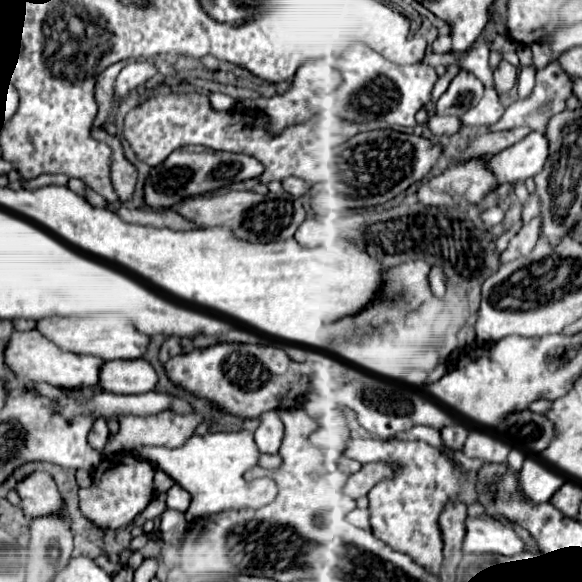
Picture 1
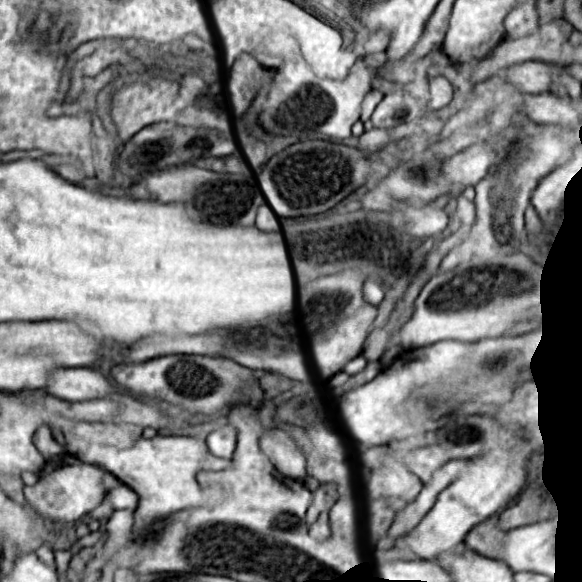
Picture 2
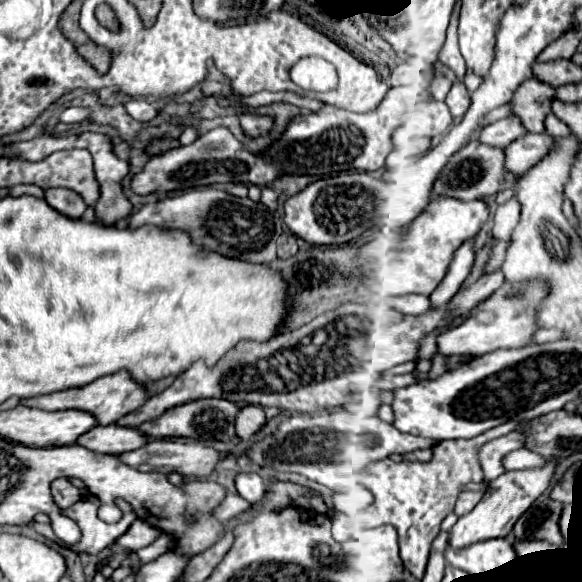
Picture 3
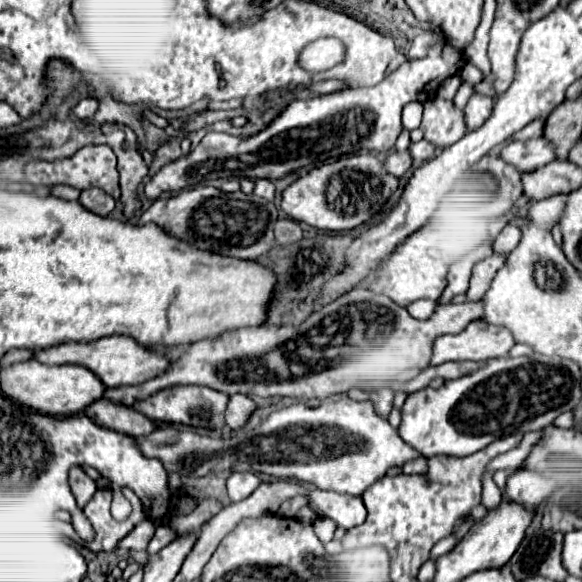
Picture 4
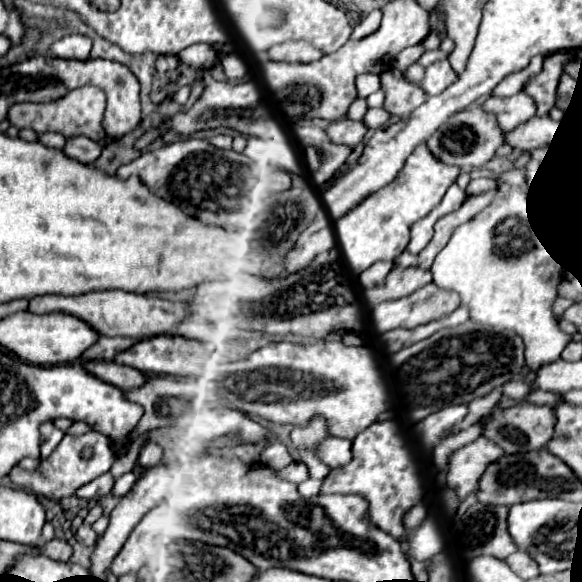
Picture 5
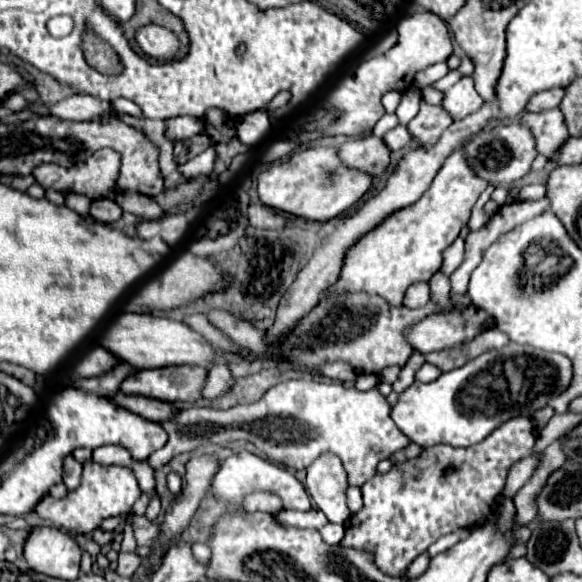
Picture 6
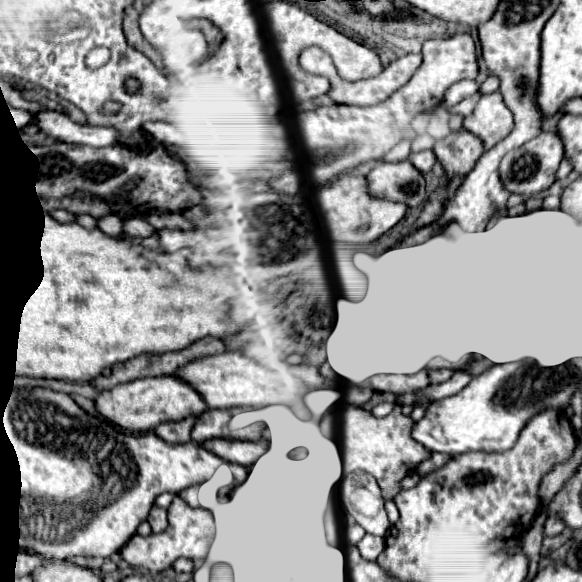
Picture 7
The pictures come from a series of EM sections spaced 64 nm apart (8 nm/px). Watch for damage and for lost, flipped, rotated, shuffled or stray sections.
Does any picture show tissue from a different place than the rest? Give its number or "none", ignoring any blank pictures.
none

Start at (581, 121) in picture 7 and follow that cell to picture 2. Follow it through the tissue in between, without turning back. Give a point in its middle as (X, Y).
(455, 144)

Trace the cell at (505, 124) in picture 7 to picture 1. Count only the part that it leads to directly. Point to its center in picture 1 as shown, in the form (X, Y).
(506, 74)

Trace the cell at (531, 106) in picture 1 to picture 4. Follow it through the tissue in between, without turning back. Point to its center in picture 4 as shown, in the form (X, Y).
(566, 126)

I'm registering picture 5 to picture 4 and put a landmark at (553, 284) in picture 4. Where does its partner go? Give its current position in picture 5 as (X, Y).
(515, 240)

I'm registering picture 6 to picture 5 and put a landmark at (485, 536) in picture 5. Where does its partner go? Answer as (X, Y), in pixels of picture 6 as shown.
(556, 550)

